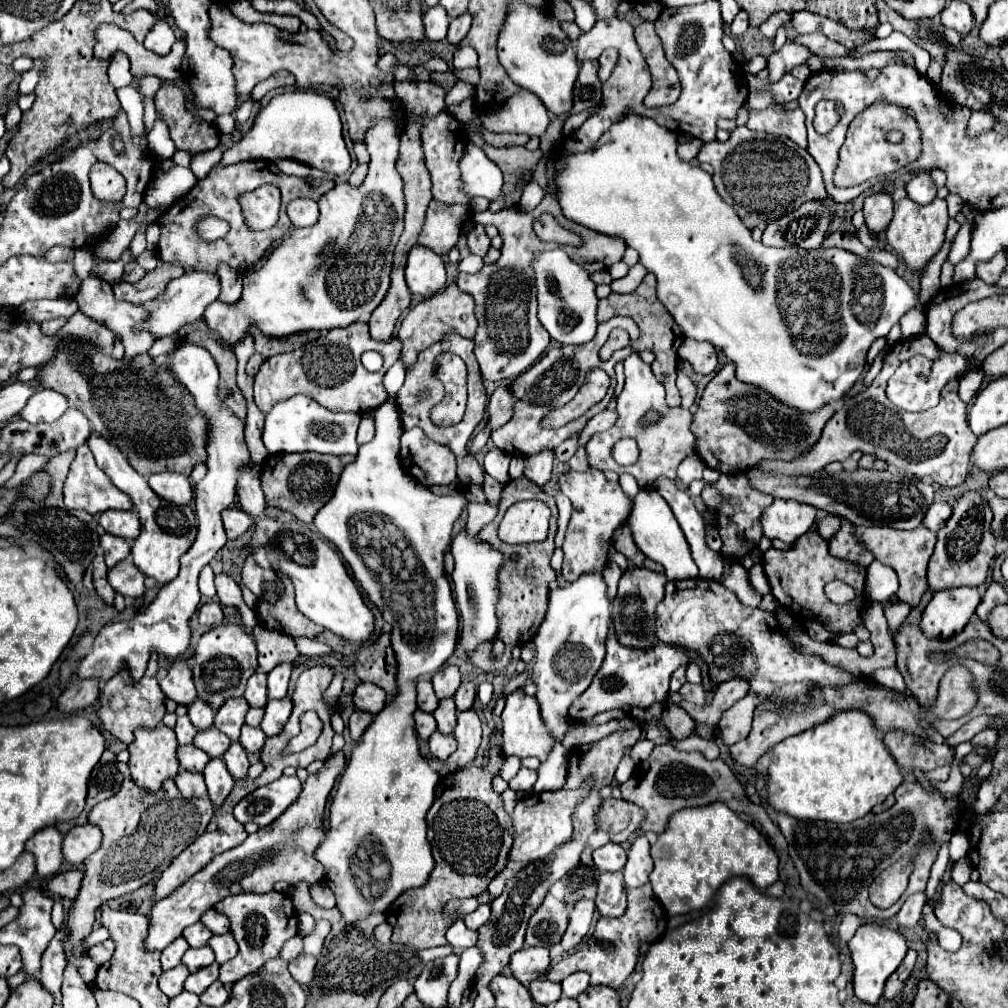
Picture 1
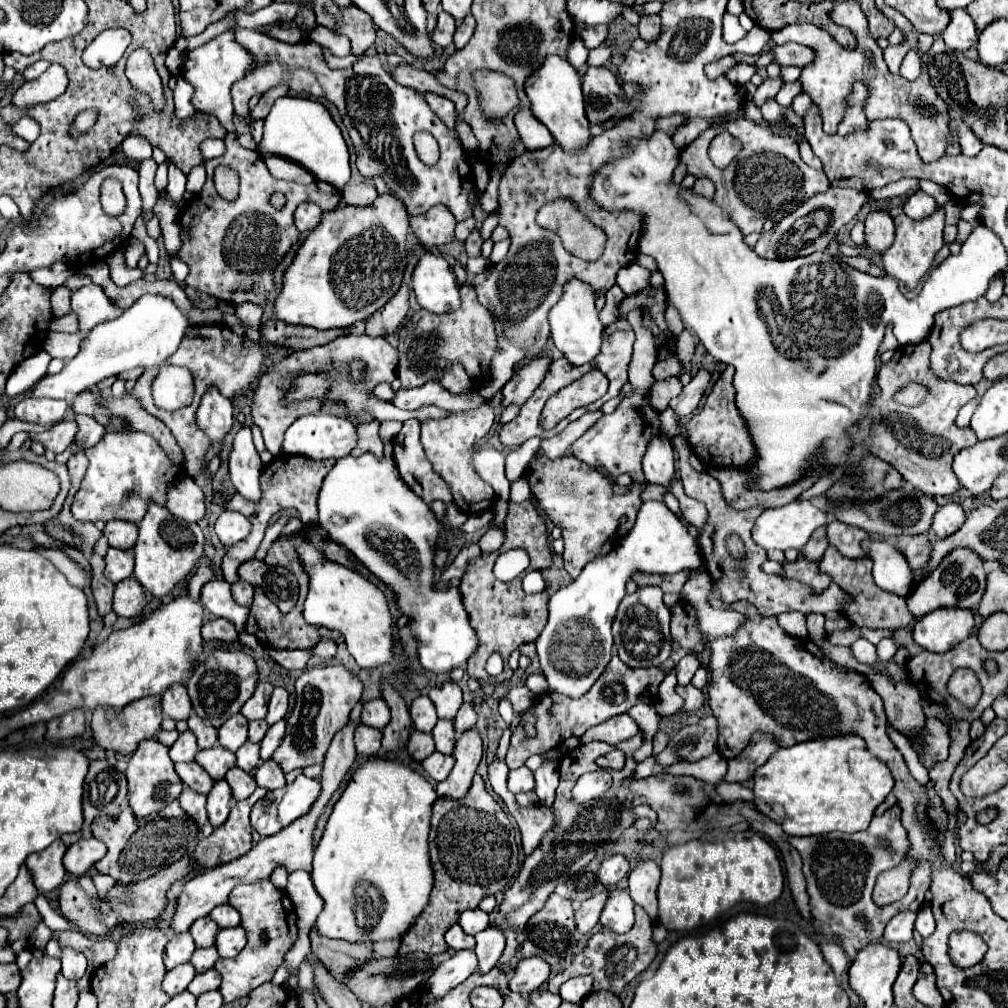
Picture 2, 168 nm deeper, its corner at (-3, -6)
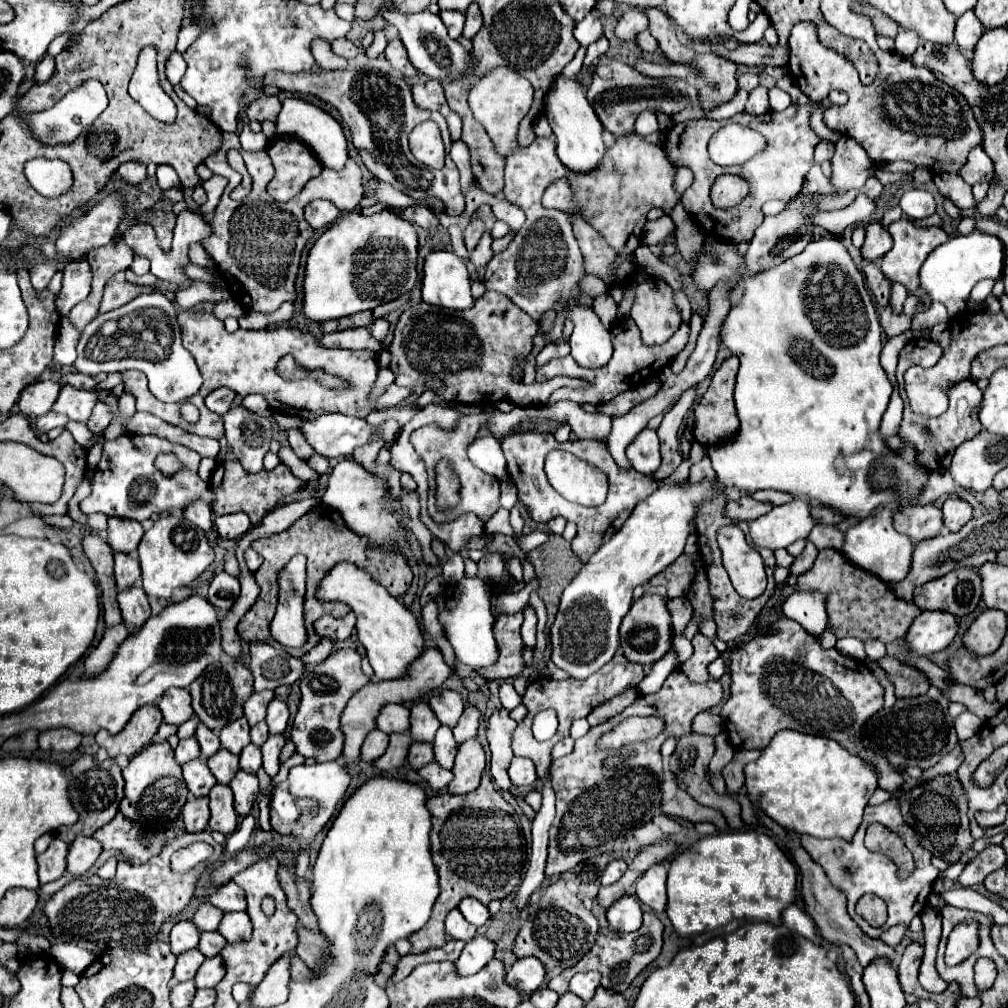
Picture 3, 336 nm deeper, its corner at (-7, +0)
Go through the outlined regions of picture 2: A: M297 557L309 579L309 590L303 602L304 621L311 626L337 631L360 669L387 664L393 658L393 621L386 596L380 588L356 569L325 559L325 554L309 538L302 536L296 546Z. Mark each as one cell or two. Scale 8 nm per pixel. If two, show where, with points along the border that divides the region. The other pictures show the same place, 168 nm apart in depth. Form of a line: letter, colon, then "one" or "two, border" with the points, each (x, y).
A: one

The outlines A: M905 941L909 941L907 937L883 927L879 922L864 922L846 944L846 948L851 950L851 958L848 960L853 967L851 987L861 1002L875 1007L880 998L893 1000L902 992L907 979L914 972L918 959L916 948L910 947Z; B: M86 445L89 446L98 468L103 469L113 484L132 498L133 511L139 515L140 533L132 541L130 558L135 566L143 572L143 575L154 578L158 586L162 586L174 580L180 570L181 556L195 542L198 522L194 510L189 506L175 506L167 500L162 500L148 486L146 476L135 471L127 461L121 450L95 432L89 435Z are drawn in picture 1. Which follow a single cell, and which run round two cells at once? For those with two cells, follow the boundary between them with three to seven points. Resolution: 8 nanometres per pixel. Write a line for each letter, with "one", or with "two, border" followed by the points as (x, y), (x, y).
A: two, border (909, 946), (899, 965), (885, 980), (883, 986), (884, 996)
B: one

